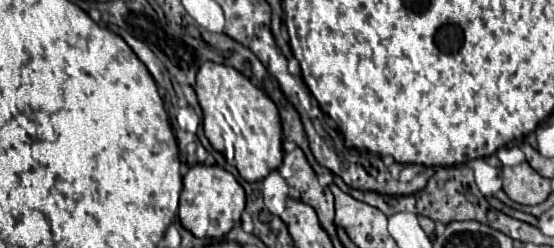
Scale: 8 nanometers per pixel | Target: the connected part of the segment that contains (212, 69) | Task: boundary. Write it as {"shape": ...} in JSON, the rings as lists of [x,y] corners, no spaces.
{"shape":[[[205,62],[197,72],[195,92],[203,108],[203,129],[209,144],[235,166],[247,182],[257,182],[283,162],[283,132],[279,110],[273,100],[239,70]]]}

